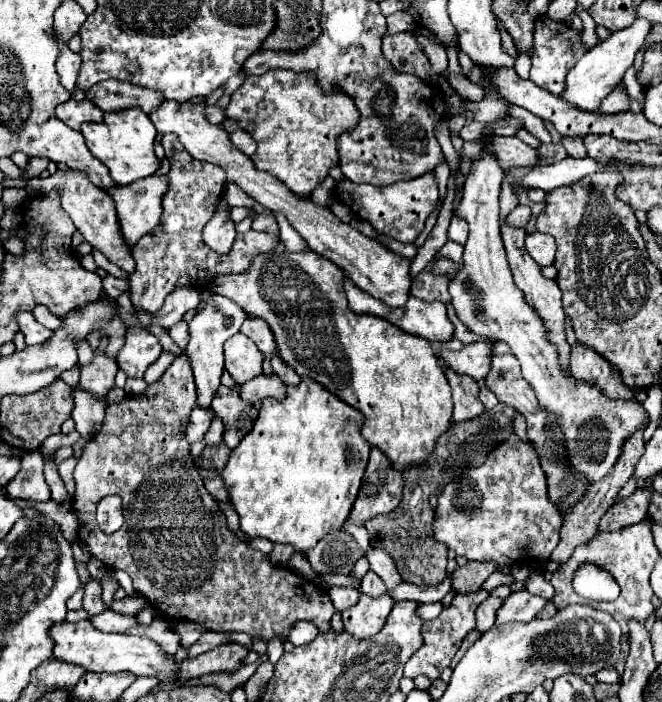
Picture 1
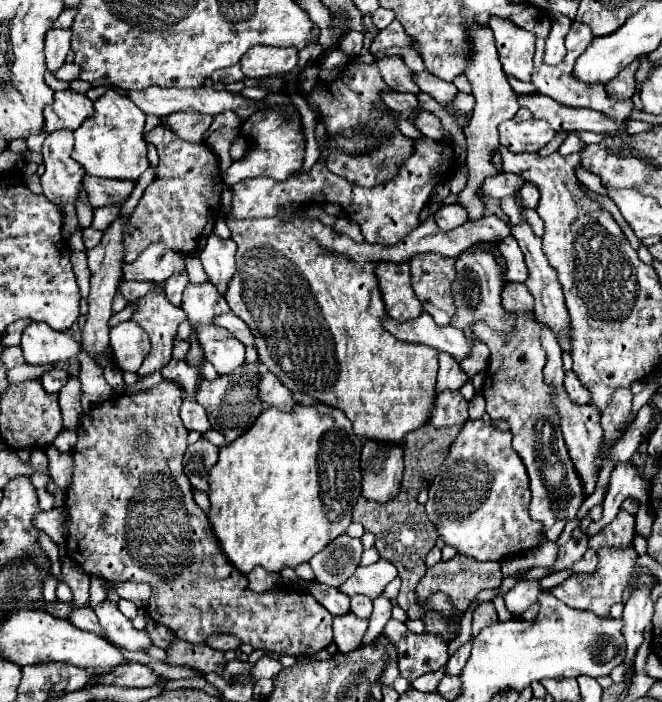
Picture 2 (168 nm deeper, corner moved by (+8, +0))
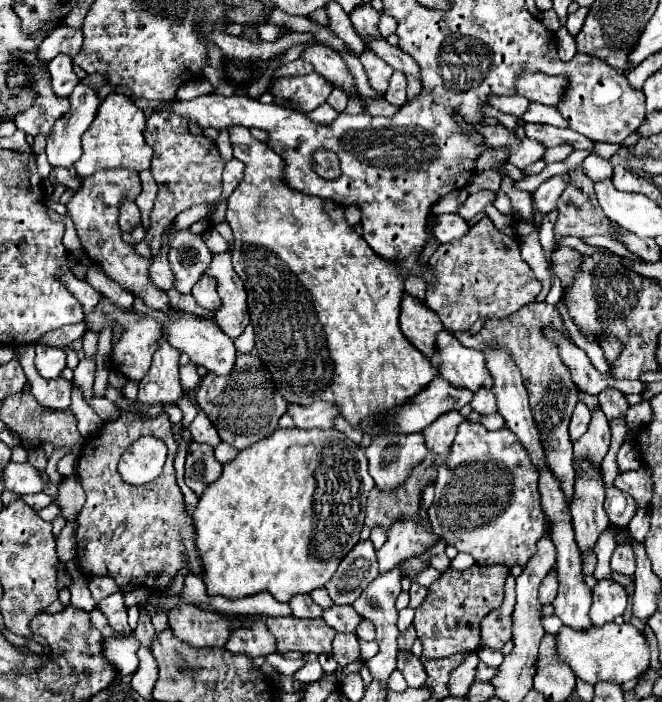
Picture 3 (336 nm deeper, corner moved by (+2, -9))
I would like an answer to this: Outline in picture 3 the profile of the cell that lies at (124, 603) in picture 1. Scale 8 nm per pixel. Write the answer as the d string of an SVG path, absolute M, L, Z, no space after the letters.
M90 578L88 588L90 588L92 598L94 598L96 604L98 604L100 600L104 600L106 596L110 596L110 594L114 594L114 592L120 590L120 588L114 584L114 580L106 580L106 578L102 578L102 580L94 580L94 578Z

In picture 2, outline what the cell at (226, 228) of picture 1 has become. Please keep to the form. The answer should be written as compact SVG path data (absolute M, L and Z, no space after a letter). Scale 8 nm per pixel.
M214 233L208 237L206 247L200 253L202 267L208 275L208 279L218 287L222 297L224 297L224 291L236 271L234 255L236 255L236 243L232 239L220 239Z

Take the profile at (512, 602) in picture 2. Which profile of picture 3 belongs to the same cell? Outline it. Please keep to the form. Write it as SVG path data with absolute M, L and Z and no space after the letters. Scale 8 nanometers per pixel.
M548 572L546 578L540 584L538 590L538 600L540 604L550 604L556 598L556 588L558 588L558 580L556 580L556 572Z

